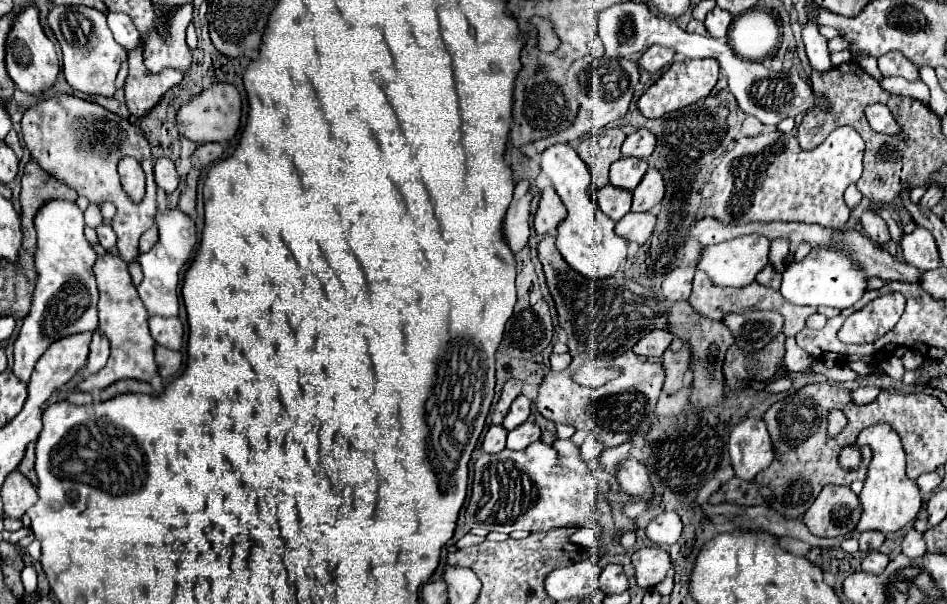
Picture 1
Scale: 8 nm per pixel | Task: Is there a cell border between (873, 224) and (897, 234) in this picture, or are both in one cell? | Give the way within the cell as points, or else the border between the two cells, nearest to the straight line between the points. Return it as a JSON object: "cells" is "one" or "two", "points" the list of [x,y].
{"cells":"two","points":[[876,213],[877,215],[880,215],[880,217],[882,217],[882,219],[884,219],[884,221],[886,222],[892,239]]}

